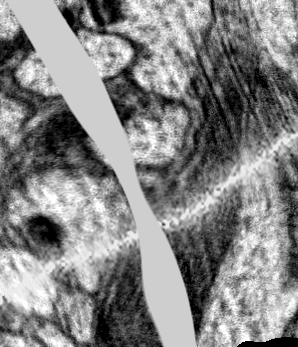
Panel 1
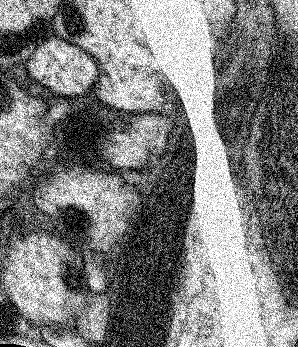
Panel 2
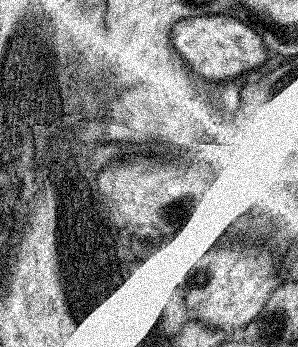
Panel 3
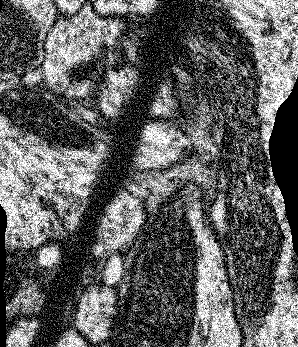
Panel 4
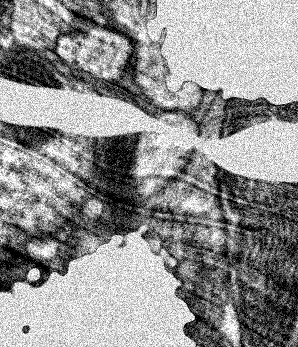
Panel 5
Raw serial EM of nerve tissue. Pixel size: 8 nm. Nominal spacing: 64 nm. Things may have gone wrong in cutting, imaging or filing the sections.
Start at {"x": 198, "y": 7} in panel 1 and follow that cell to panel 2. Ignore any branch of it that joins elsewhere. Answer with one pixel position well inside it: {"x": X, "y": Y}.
{"x": 115, "y": 21}

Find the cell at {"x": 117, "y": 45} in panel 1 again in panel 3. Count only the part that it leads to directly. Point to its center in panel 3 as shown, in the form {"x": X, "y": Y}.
{"x": 225, "y": 44}

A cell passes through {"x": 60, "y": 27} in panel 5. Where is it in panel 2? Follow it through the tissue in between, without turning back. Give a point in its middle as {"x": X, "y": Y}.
{"x": 14, "y": 18}

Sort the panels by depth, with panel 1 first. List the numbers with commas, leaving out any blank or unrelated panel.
1, 2, 3, 4, 5

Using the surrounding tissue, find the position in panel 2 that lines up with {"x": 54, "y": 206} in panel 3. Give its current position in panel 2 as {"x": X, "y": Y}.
{"x": 187, "y": 223}

